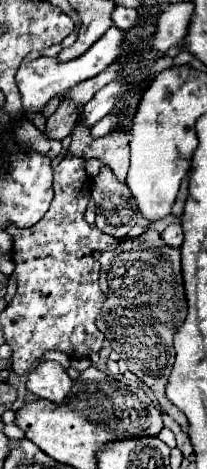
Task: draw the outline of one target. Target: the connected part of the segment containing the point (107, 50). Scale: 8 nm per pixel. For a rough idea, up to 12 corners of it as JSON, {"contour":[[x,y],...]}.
{"contour":[[113,25],[69,63],[23,63],[17,85],[25,111],[41,111],[79,81],[101,73],[121,53]]}

